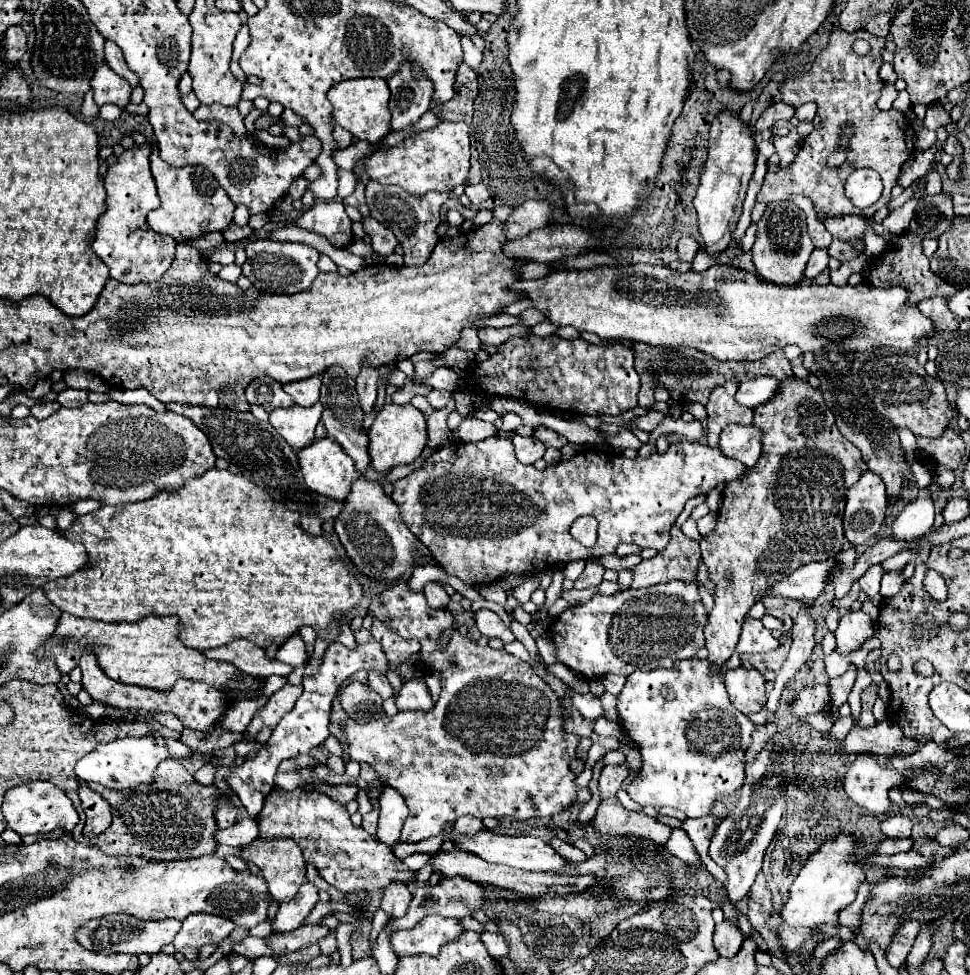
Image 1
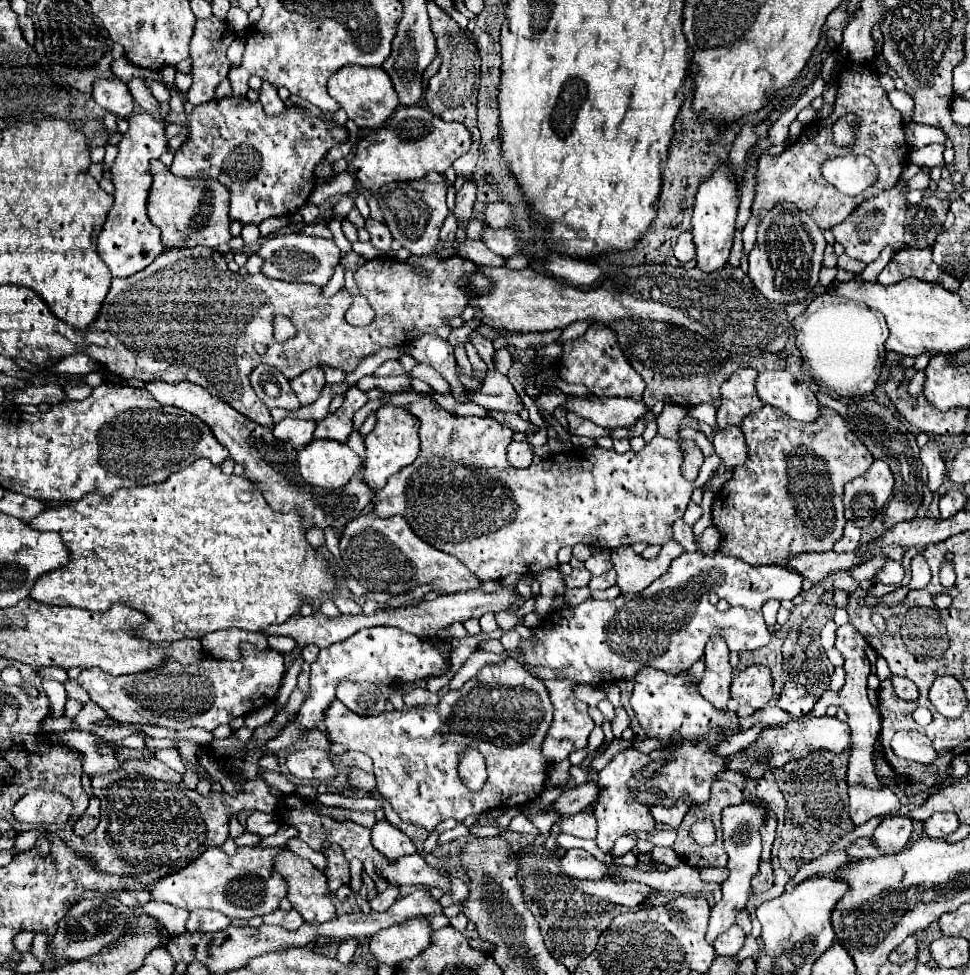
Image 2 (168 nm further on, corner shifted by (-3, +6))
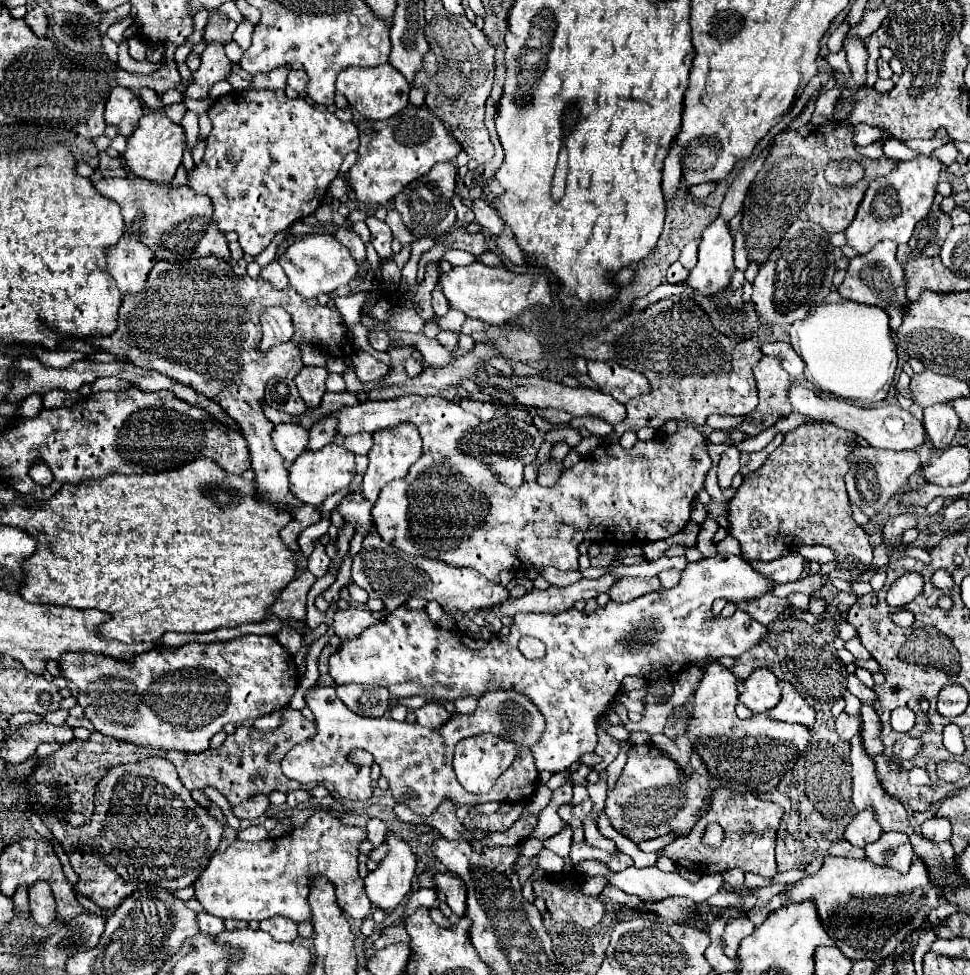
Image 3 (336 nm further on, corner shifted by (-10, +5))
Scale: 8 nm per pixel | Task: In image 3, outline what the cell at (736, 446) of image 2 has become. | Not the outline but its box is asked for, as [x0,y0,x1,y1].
[717,446,741,488]

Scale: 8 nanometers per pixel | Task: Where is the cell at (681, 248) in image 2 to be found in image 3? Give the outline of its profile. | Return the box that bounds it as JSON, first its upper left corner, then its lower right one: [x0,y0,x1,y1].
[679,240,697,270]

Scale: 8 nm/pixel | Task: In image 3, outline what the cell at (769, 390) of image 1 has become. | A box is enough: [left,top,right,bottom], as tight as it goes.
[787,384,927,450]

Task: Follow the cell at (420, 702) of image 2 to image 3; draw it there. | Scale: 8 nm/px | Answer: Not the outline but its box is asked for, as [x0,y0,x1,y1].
[415,702,449,726]

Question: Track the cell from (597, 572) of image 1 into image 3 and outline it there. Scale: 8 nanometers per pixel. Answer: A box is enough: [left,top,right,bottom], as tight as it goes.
[539,568,583,586]

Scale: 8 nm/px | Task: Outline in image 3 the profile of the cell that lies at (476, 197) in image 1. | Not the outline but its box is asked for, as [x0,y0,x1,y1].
[453,194,475,224]

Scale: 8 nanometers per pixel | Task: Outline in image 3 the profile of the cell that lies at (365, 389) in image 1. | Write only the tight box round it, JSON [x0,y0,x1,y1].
[309,414,339,450]

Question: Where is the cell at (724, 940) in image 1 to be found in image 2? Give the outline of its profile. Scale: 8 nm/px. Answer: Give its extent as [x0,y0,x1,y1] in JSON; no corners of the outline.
[714,925,746,957]

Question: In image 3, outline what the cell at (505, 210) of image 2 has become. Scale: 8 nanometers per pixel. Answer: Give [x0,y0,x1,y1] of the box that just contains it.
[473,198,503,236]

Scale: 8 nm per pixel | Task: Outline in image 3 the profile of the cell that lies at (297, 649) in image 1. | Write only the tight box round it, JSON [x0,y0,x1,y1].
[59,636,299,752]

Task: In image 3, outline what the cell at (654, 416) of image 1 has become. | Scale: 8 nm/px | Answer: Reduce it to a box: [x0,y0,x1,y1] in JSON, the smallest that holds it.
[489,376,625,426]

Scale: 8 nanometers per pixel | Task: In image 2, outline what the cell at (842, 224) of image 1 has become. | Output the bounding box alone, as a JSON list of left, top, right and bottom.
[831,179,910,263]

